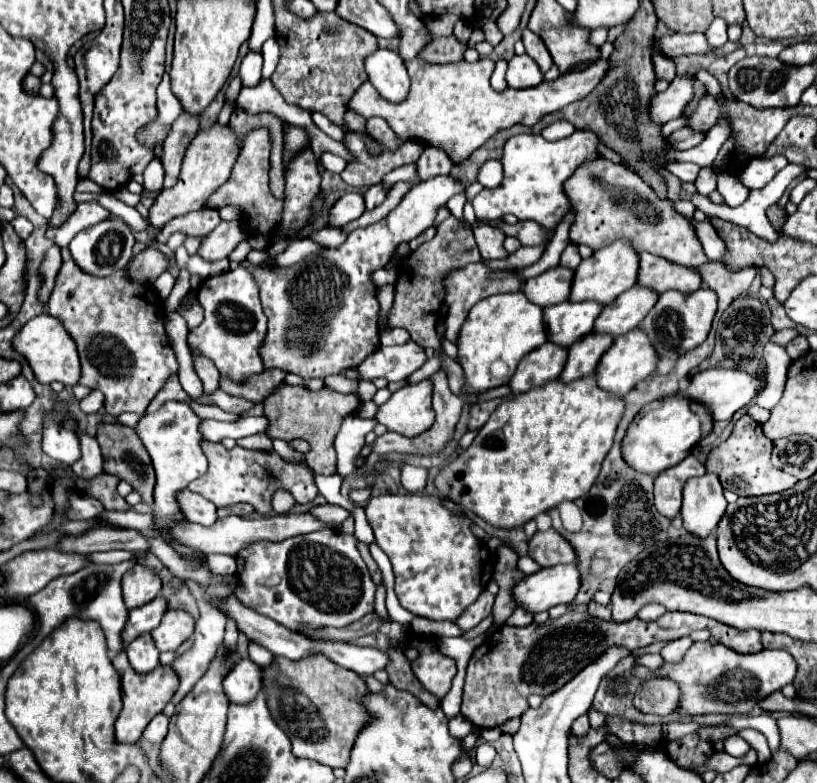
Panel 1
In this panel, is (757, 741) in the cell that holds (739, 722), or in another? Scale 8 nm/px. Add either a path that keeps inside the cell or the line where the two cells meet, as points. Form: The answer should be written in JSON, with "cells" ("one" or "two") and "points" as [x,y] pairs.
{"cells":"two","points":[[738,731],[745,728],[754,728],[755,730],[762,732],[765,735],[769,748],[772,750],[772,752]]}

